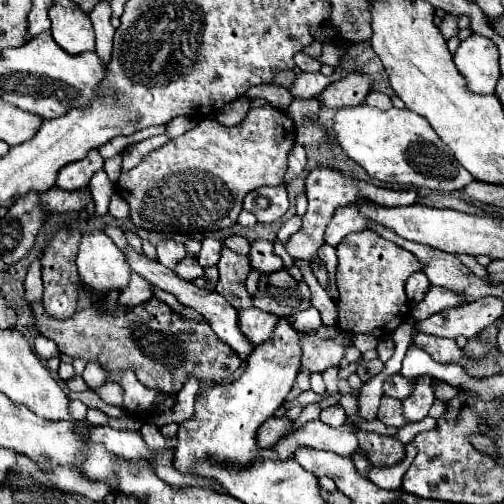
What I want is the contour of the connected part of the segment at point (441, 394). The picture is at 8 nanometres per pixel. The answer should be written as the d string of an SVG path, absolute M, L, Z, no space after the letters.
M435 381L433 387L435 387L435 393L437 393L437 399L443 401L443 403L451 401L451 399L457 397L457 393L459 393L459 389L455 389L455 387L451 387L451 385L443 383L443 381Z

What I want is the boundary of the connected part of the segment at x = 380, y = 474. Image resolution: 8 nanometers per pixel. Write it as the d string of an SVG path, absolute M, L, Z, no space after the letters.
M409 443L407 445L407 457L399 463L399 465L393 465L393 467L371 467L367 471L367 479L383 489L401 489L401 479L405 475L405 471L409 469L409 465L413 463L415 459L415 445Z

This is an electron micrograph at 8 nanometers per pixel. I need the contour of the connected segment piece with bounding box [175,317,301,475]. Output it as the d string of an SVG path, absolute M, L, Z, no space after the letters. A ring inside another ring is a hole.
M281 317L275 327L275 337L259 347L247 357L247 367L243 375L231 385L209 387L195 401L195 417L179 425L179 445L175 449L175 469L183 475L193 475L193 463L205 455L217 455L227 461L237 461L237 465L249 465L259 459L259 445L255 433L259 425L273 417L293 387L293 381L301 365L301 345L299 331L293 329L289 317Z

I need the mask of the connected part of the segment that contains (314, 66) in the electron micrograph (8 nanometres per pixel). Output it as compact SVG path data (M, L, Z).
M297 53L293 59L295 59L295 65L297 65L301 71L311 71L311 73L315 73L315 71L319 71L319 67L321 67L321 63L319 63L317 59L313 59L313 57L305 55L305 53Z

